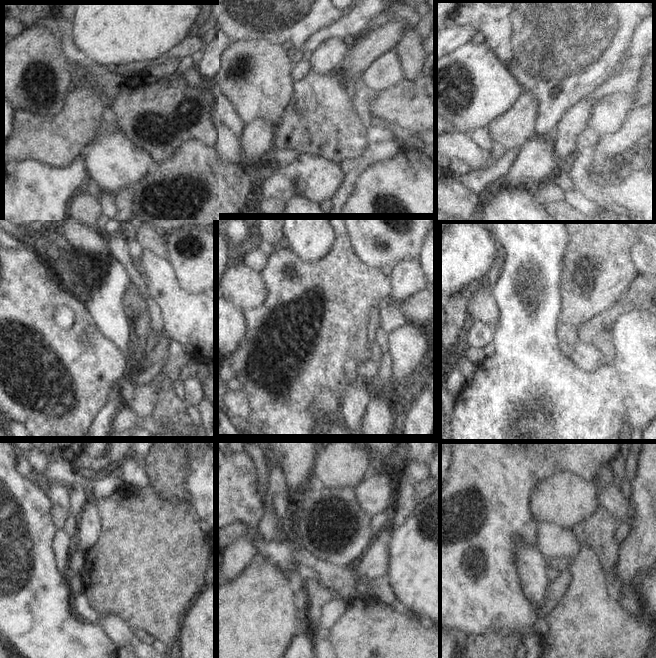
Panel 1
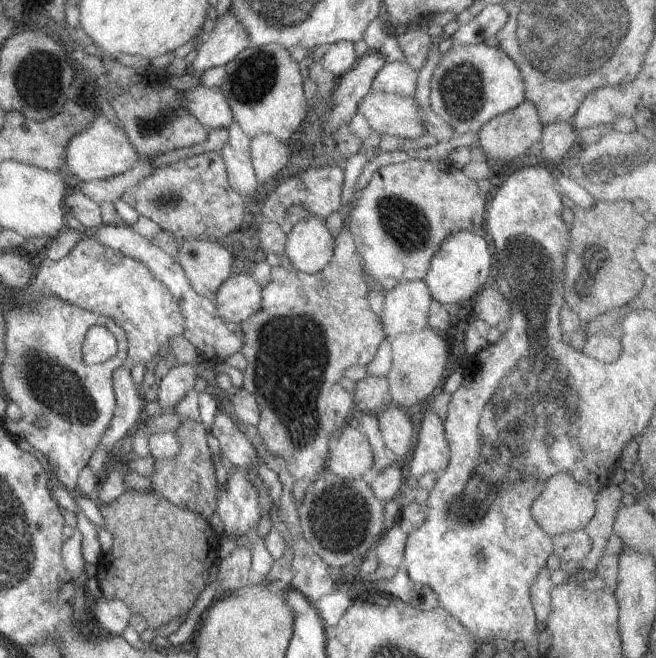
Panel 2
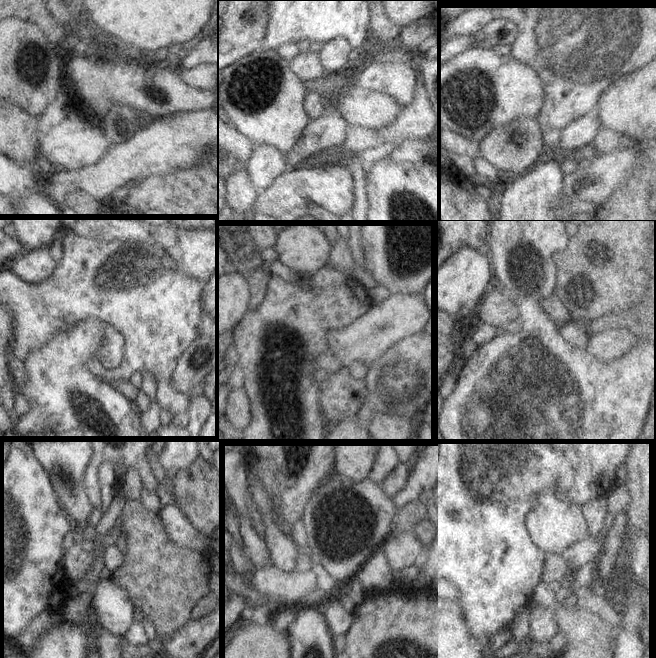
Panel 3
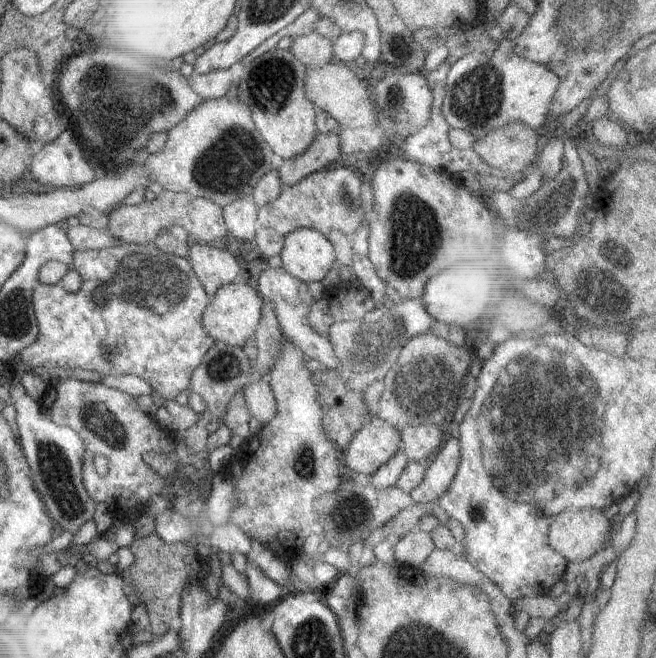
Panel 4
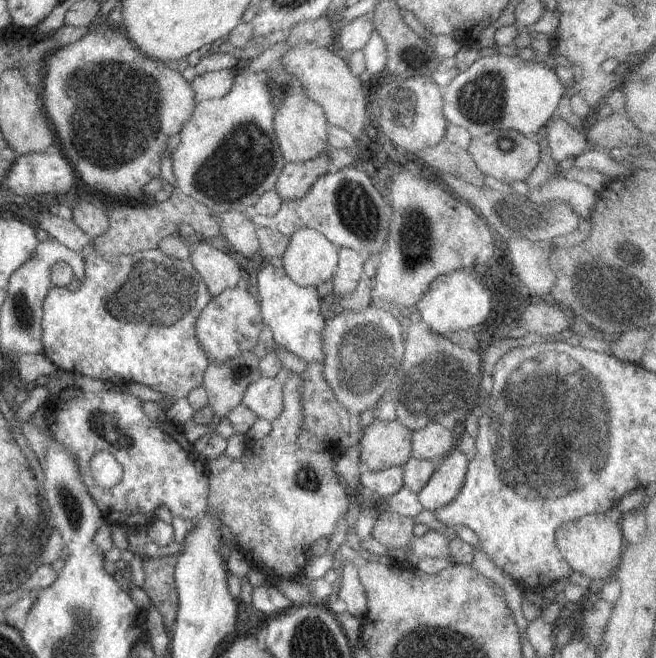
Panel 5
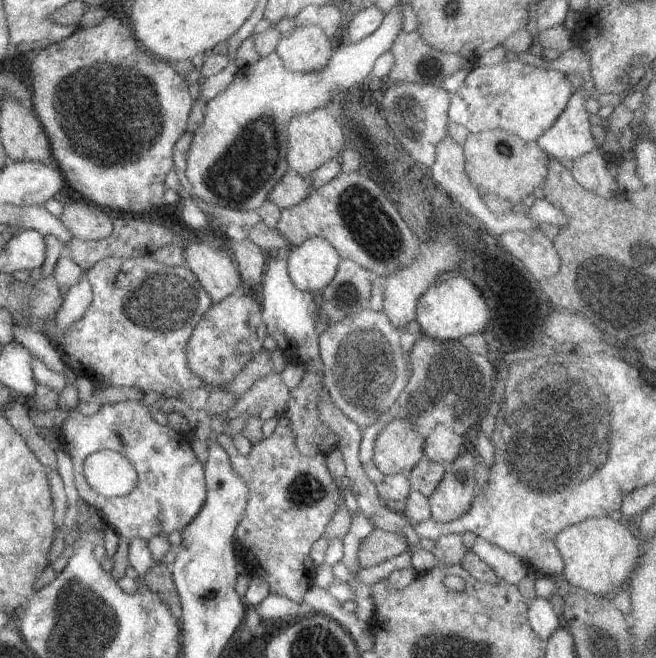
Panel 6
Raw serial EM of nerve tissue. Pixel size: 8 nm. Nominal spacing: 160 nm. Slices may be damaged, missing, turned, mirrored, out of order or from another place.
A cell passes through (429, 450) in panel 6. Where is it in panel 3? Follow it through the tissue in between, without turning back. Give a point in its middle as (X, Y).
(393, 433)

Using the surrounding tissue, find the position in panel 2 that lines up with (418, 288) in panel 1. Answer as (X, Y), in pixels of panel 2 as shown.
(422, 294)

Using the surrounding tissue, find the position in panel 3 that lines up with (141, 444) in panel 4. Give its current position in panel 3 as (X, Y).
(146, 450)

